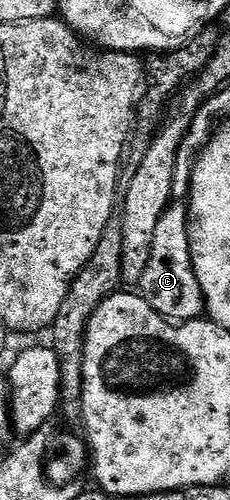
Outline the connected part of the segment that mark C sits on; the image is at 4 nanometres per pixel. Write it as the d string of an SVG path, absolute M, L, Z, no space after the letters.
M169 206L161 221L157 221L157 233L153 233L153 253L149 253L149 266L145 268L145 277L137 287L146 303L165 320L193 323L204 314L201 285L197 281L191 261L186 206Z

